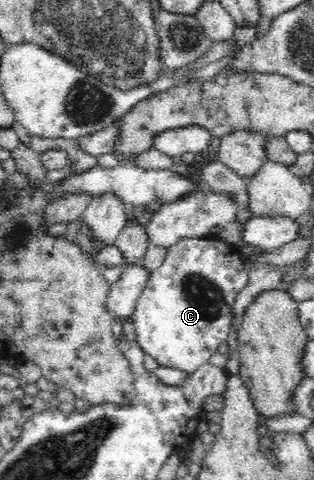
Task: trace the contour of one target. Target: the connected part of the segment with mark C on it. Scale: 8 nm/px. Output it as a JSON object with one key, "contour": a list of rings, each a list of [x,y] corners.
{"contour":[[[213,236],[184,237],[167,250],[164,262],[150,275],[137,303],[133,324],[137,343],[165,366],[193,373],[227,341],[237,295],[249,283],[246,253]]]}

